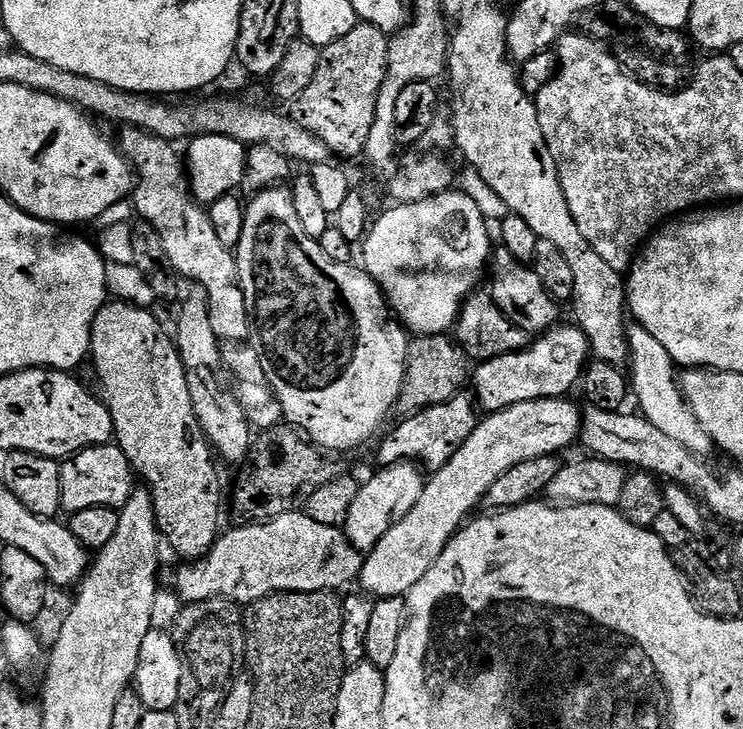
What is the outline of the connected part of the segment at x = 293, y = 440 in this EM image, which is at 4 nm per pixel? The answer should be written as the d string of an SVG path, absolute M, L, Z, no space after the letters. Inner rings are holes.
M283 427L272 428L261 436L259 433L248 451L248 459L239 465L240 477L232 492L232 508L240 519L237 521L263 522L303 509L318 486L326 486L326 482L341 475L342 468L332 461L335 459L325 455L297 429Z

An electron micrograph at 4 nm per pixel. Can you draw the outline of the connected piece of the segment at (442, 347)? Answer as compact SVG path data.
M451 335L416 336L408 346L408 375L400 391L398 412L401 417L412 416L415 412L430 406L445 404L461 391L464 383L470 380L470 361Z

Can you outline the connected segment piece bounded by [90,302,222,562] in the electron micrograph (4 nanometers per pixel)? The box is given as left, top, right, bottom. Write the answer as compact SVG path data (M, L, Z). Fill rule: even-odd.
M105 303L92 323L90 364L96 367L96 376L104 387L103 395L112 415L115 443L120 445L139 479L141 476L145 480L141 481L151 491L156 527L162 539L173 546L181 561L195 562L216 545L222 532L220 472L216 469L212 446L194 414L190 390L186 386L186 370L176 349L176 341L169 329L167 332L152 314L149 309L137 308L134 304Z

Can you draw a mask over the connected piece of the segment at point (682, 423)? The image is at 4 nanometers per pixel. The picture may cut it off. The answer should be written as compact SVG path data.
M639 326L629 327L628 354L630 357L630 388L633 397L637 398L641 415L645 416L662 434L669 436L674 442L681 443L696 456L706 458L714 450L712 439L690 410L681 394L678 383L678 368L666 354L666 346L650 334L650 330Z

